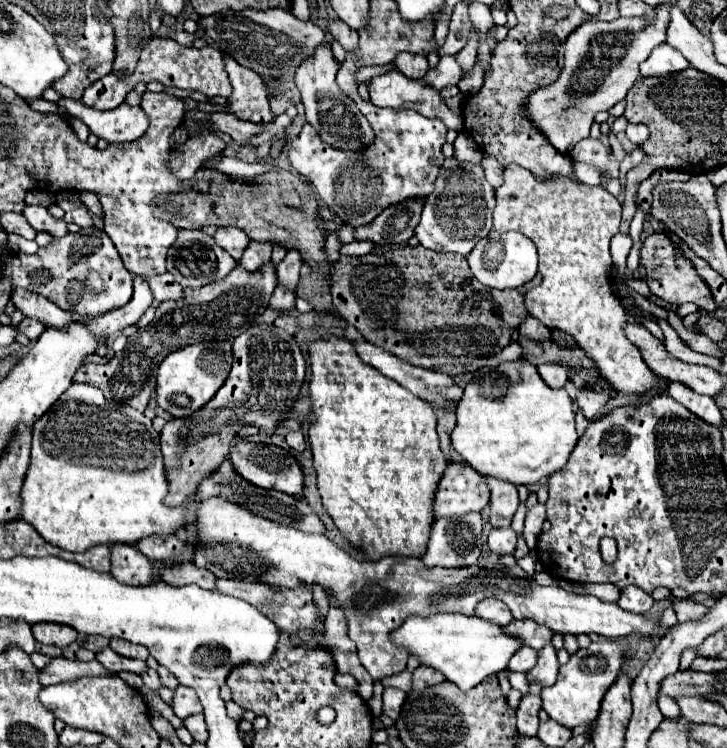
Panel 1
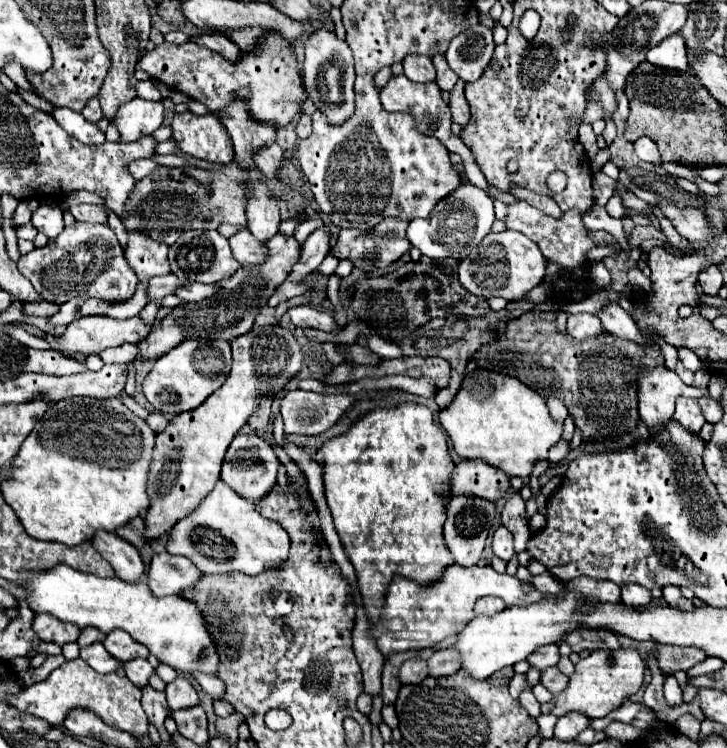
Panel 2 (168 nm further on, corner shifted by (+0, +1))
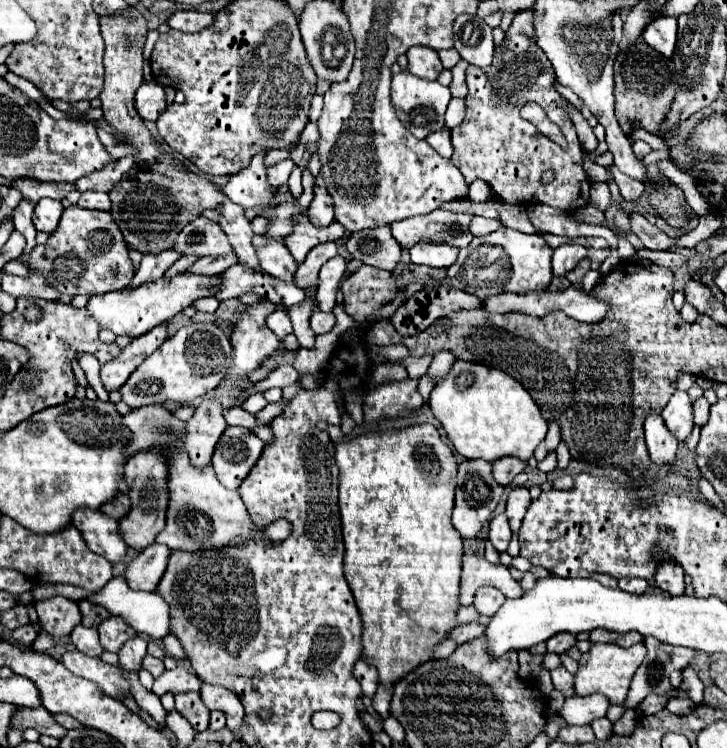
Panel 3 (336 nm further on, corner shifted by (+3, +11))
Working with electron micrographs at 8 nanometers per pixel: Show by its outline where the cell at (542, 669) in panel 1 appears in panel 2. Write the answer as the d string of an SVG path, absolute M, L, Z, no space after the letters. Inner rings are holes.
M549 667L543 671L543 677L541 677L541 683L553 693L553 695L559 695L559 691L563 691L569 683L569 677L563 675L557 667Z

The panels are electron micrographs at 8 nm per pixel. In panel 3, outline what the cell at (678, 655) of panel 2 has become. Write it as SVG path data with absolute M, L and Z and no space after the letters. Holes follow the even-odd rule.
M646 637L644 645L648 649L644 663L638 667L630 691L628 691L628 699L626 699L626 707L636 709L636 705L642 703L642 699L650 693L666 693L670 691L670 683L664 681L674 669L684 669L694 657L696 657L696 649L684 649L684 647L672 647L672 645L664 645L660 641L656 641L654 637Z

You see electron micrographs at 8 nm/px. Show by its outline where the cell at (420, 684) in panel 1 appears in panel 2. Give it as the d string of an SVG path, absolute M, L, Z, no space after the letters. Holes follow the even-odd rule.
M447 647L447 649L439 649L431 655L429 659L429 675L431 677L441 677L441 675L453 675L455 671L459 671L459 651L455 651L455 647Z

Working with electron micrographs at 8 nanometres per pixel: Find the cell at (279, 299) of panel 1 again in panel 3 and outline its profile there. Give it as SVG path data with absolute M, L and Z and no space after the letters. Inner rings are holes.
M316 179L314 201L308 207L308 217L310 217L310 223L316 227L328 227L330 223L334 223L332 199L328 197L328 193L324 189L324 181L320 181L320 179Z

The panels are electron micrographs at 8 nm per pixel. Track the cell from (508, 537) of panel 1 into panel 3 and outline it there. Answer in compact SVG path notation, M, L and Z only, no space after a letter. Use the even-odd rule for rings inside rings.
M496 515L492 521L490 521L490 537L492 545L496 547L498 553L504 553L508 549L508 543L512 539L512 531L510 531L510 525L508 525L508 519L504 515Z

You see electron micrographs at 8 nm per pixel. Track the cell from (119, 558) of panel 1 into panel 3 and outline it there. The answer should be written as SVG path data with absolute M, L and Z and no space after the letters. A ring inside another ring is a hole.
M80 509L72 519L72 525L82 533L90 551L106 557L110 563L124 561L128 545L120 533L120 527L104 513L92 513L92 509Z

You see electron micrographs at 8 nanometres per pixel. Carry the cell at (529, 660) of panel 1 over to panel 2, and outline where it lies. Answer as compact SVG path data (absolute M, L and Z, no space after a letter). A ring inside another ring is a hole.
M545 645L545 647L539 647L527 661L531 663L531 667L535 669L547 669L547 667L555 667L557 661L559 661L559 645Z

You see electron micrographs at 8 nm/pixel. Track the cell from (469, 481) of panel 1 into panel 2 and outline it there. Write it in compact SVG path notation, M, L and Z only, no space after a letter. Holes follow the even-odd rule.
M461 461L453 471L453 495L471 493L489 501L497 501L505 497L509 489L509 475L483 461Z

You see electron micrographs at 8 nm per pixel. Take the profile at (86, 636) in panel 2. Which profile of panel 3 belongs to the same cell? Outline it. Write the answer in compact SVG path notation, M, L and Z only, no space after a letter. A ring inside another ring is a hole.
M80 601L80 613L82 613L82 625L84 627L98 627L104 619L108 619L108 611L104 607L98 607L98 605L92 605L90 601Z

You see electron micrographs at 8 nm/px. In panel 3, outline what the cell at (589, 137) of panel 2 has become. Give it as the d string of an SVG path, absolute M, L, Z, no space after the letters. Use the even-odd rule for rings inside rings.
M557 81L555 85L557 91L569 102L571 102L579 111L581 111L582 108L581 99L570 88L560 85Z

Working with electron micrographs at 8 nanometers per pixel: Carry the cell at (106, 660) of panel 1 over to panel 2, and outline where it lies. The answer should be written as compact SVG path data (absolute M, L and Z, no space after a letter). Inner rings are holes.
M101 643L83 647L83 649L81 649L81 659L87 661L87 663L89 663L95 671L99 671L99 673L111 673L111 671L115 671L117 667L121 667L121 661L117 661L115 657L111 657Z

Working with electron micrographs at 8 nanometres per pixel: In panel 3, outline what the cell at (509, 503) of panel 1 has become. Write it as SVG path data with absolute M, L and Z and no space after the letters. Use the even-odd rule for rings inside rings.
M514 487L508 495L508 501L506 501L506 517L510 521L510 529L514 535L518 535L518 529L522 525L522 519L524 519L524 513L530 505L530 493L526 487Z

